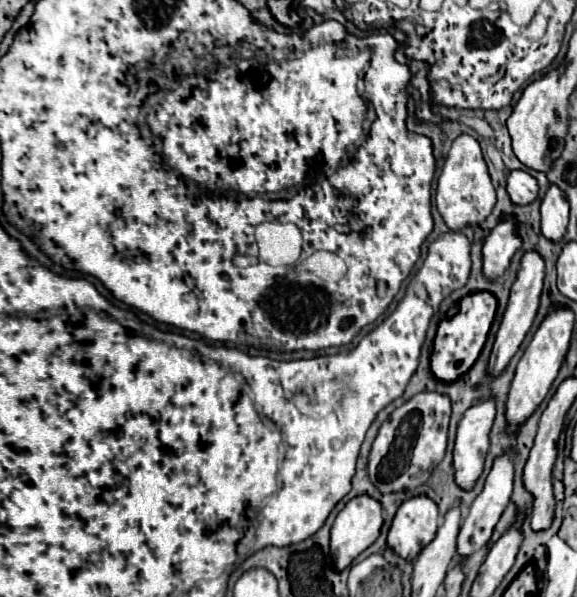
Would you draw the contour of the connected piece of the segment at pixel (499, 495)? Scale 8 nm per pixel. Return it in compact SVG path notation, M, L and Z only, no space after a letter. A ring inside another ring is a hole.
M505 450L501 456L495 458L493 462L493 468L491 472L487 474L485 478L485 486L483 486L483 492L475 498L475 502L471 504L471 510L461 526L461 532L459 532L459 540L457 540L457 552L459 556L473 556L489 538L491 538L491 532L501 516L501 512L505 510L509 498L511 498L511 490L513 490L513 474L515 474L515 462L513 462L513 450Z

